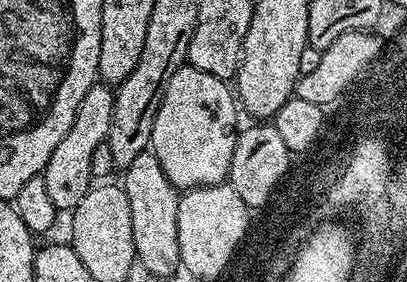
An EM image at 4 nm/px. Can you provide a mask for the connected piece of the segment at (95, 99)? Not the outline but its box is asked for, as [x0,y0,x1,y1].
[42,83,115,211]

